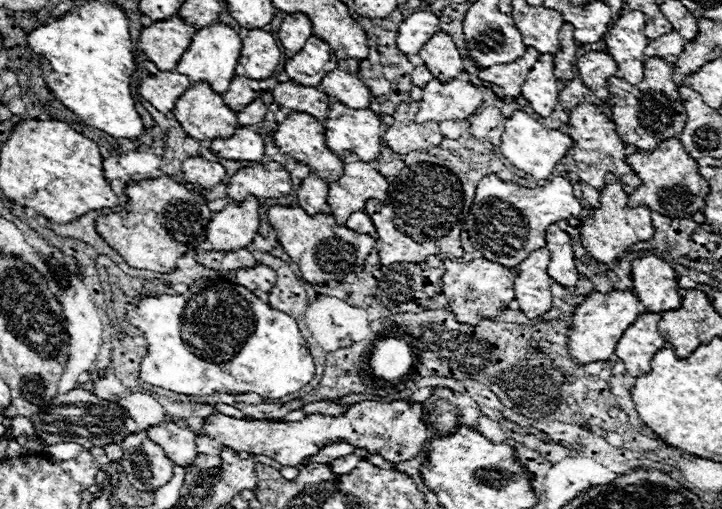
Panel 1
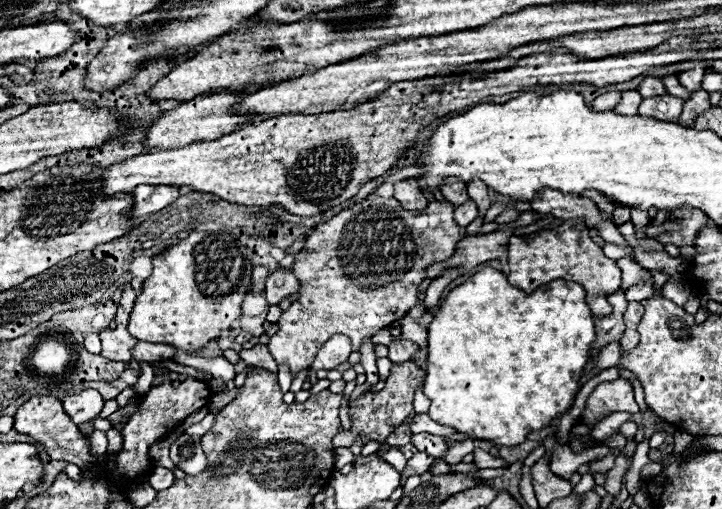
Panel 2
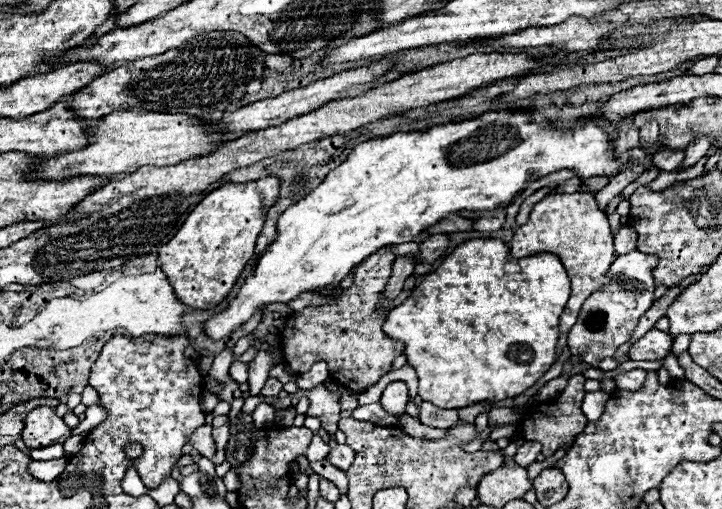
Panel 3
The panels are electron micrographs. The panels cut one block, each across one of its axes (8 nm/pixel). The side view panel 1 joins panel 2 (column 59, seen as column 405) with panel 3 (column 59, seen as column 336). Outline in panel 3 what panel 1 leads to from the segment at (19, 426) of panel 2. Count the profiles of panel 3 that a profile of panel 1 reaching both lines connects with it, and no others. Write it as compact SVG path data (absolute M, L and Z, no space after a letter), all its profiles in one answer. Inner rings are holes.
M40 406L28 412L28 416L24 418L22 440L30 448L44 448L44 446L60 444L66 438L70 438L70 428L54 412L54 408Z

